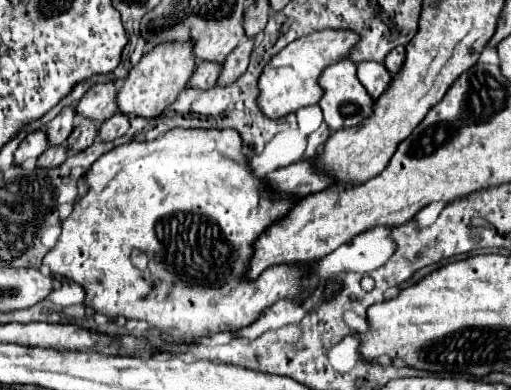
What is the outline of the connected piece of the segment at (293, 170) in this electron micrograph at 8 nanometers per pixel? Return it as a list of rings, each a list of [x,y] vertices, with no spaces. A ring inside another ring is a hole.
[[[174,128],[174,130],[166,132],[164,136],[152,140],[152,142],[130,142],[130,144],[124,144],[124,146],[110,150],[108,154],[100,156],[100,160],[94,162],[92,168],[88,168],[88,172],[84,174],[88,192],[80,200],[74,202],[72,214],[66,220],[62,220],[62,234],[60,234],[56,246],[44,256],[42,264],[54,276],[60,276],[62,280],[78,282],[84,288],[88,288],[90,294],[86,294],[86,304],[90,308],[94,308],[94,312],[104,314],[108,318],[124,316],[128,320],[146,320],[158,332],[168,334],[168,342],[194,342],[194,340],[200,340],[200,338],[206,338],[206,336],[212,336],[218,332],[226,332],[226,330],[230,332],[230,330],[250,326],[266,306],[272,306],[280,298],[296,298],[300,302],[302,290],[304,290],[300,286],[300,278],[308,270],[306,264],[304,266],[298,266],[298,264],[296,266],[272,266],[272,268],[266,268],[266,272],[262,272],[258,276],[258,280],[252,280],[252,282],[244,280],[244,272],[246,272],[246,266],[248,266],[248,260],[252,254],[252,242],[258,238],[258,234],[266,226],[270,226],[272,222],[276,222],[278,218],[282,218],[290,210],[292,200],[284,200],[284,196],[292,196],[294,200],[300,200],[312,192],[324,190],[332,182],[328,176],[320,174],[318,170],[314,172],[312,160],[294,162],[294,164],[288,164],[284,168],[278,168],[278,170],[266,174],[264,182],[262,182],[260,178],[252,176],[252,172],[248,168],[248,158],[240,150],[242,150],[242,140],[240,140],[240,134],[236,130],[186,130],[186,128]]]

